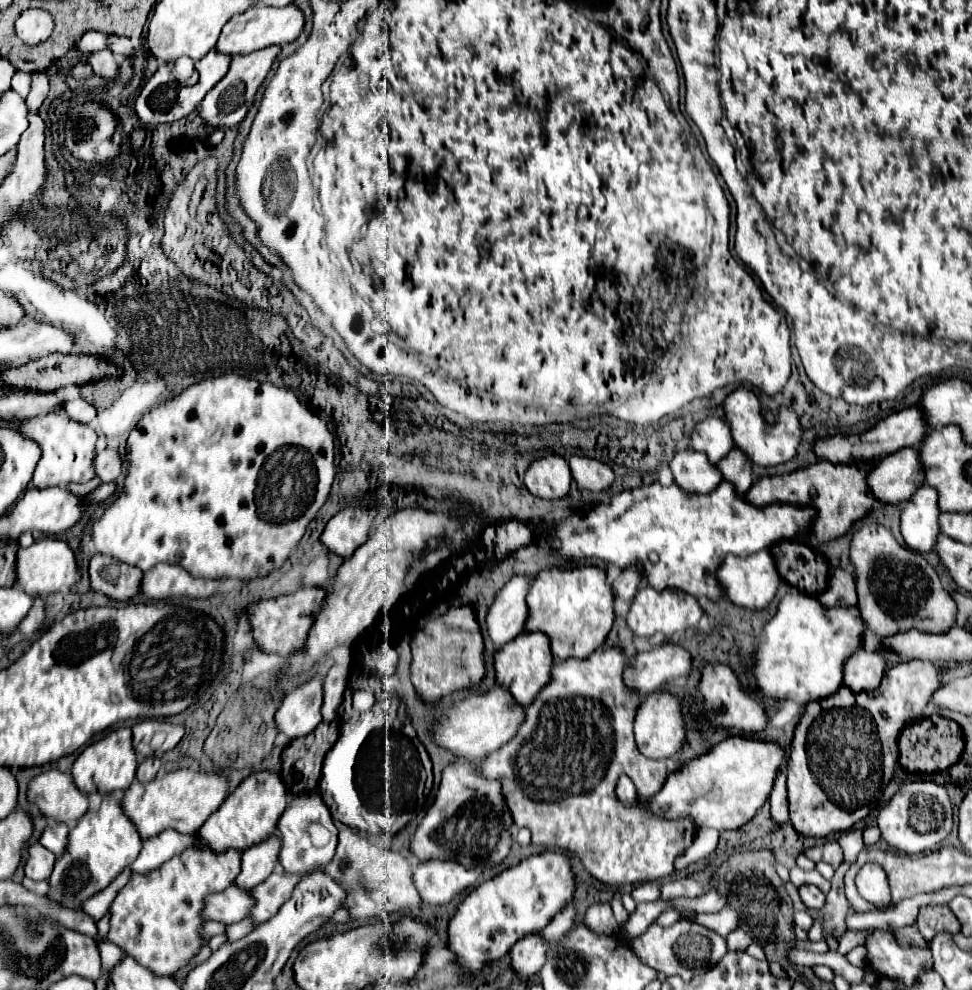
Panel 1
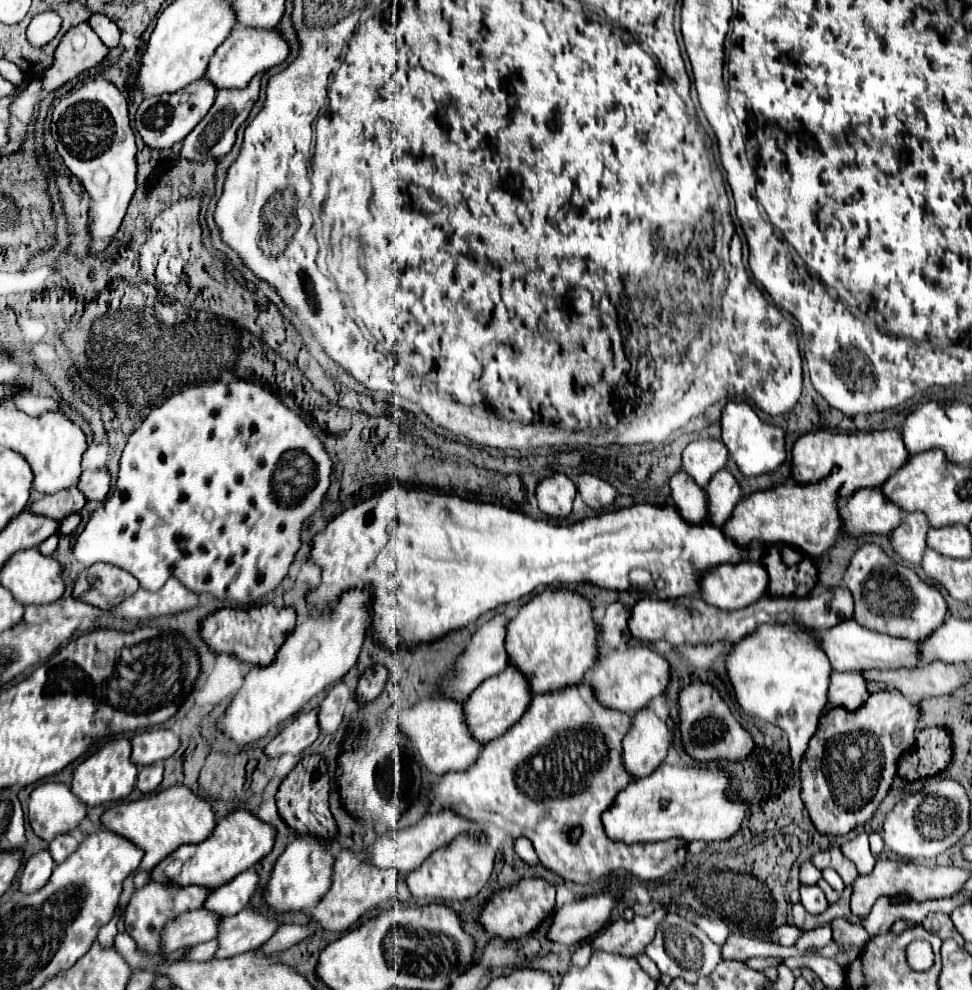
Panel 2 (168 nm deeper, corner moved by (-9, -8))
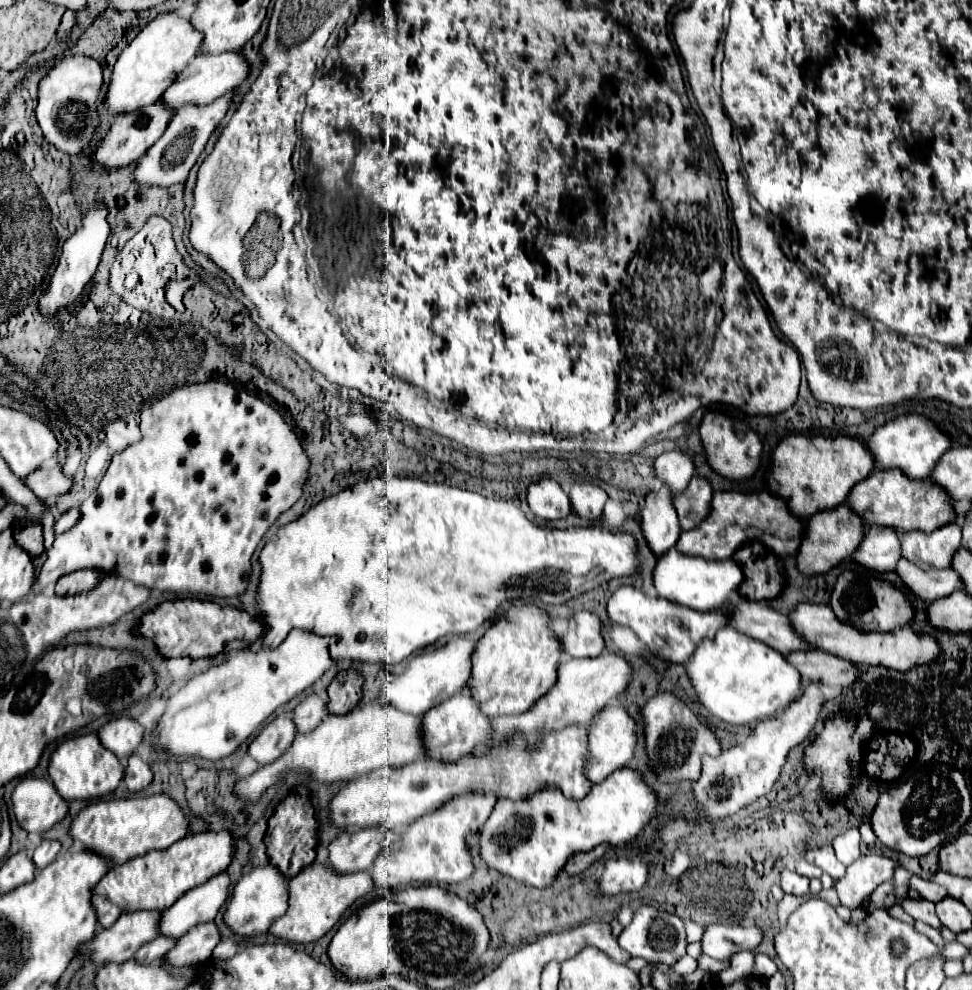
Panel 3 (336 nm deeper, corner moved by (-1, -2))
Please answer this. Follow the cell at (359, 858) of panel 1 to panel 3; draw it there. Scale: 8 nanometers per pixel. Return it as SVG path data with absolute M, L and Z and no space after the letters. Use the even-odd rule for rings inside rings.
M314 861L308 867L304 867L292 881L290 881L290 907L288 911L278 917L270 933L276 937L282 937L286 941L296 941L296 943L310 943L320 939L328 929L332 929L342 913L358 899L364 897L366 893L374 891L374 879L370 873L348 873L340 875L330 865Z

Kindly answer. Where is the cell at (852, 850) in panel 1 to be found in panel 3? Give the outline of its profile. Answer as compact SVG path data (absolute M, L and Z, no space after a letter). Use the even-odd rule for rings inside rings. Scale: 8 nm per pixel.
M852 827L852 829L846 829L842 835L838 835L832 841L832 847L836 851L836 857L847 867L862 855L860 843L862 843L860 841L860 833L858 833L856 827Z

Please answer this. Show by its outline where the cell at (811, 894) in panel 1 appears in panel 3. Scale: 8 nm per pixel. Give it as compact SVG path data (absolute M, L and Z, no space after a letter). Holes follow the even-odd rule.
M784 869L782 871L782 889L784 889L784 893L790 893L790 895L808 895L810 879Z

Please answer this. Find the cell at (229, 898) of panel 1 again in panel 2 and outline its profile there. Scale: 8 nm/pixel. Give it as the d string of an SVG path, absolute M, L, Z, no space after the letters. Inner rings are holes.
M198 909L198 911L186 911L178 915L178 919L172 919L162 929L162 953L170 955L186 945L198 945L204 941L210 941L218 933L220 917L212 915L210 911Z

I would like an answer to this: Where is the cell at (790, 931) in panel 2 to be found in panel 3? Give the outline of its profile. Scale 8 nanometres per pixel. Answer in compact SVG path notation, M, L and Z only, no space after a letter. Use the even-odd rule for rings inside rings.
M708 925L702 937L702 949L714 959L730 959L730 955L756 949L764 939L764 931L756 925Z

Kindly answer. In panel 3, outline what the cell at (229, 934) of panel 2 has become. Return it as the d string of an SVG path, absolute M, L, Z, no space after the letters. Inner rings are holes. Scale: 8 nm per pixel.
M214 921L196 925L178 939L178 945L172 951L166 953L166 961L172 965L190 965L208 961L220 939L222 937Z

